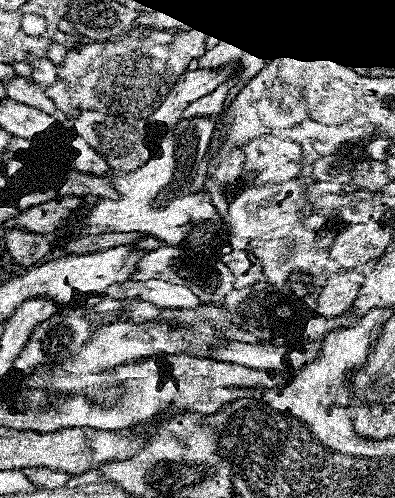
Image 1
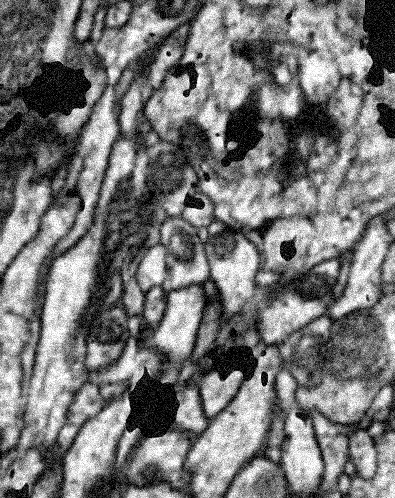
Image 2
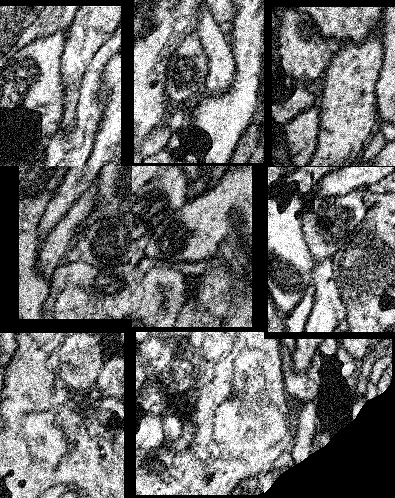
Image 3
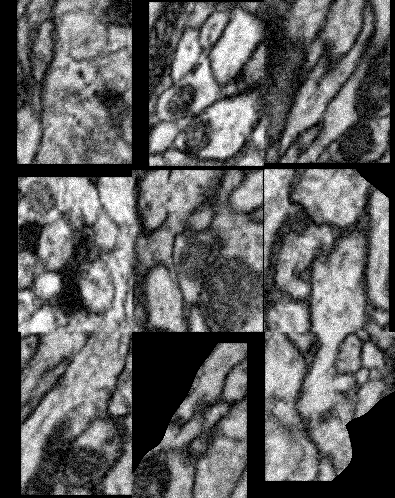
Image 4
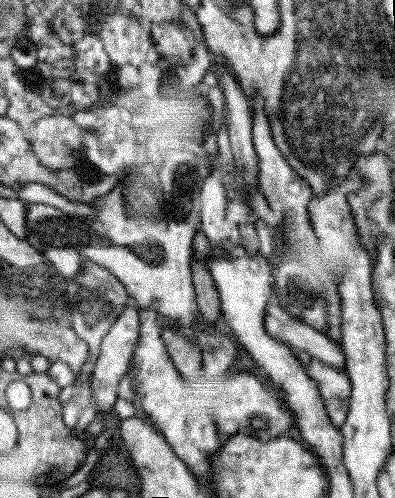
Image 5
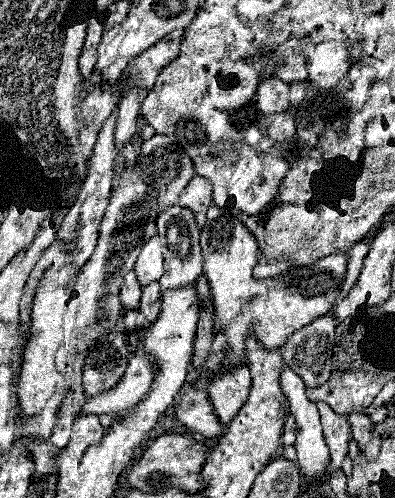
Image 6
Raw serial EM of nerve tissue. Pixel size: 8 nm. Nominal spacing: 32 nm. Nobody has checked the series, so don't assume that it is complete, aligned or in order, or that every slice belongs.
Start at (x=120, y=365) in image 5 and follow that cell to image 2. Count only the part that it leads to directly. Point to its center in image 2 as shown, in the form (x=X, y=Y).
(x=302, y=465)

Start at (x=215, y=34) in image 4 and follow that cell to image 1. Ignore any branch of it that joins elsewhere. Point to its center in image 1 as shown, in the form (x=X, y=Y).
(x=130, y=289)

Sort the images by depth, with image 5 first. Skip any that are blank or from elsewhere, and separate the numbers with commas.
5, 1, 3, 6, 2, 4

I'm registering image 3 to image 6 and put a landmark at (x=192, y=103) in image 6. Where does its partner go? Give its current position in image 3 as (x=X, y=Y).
(x=89, y=307)

